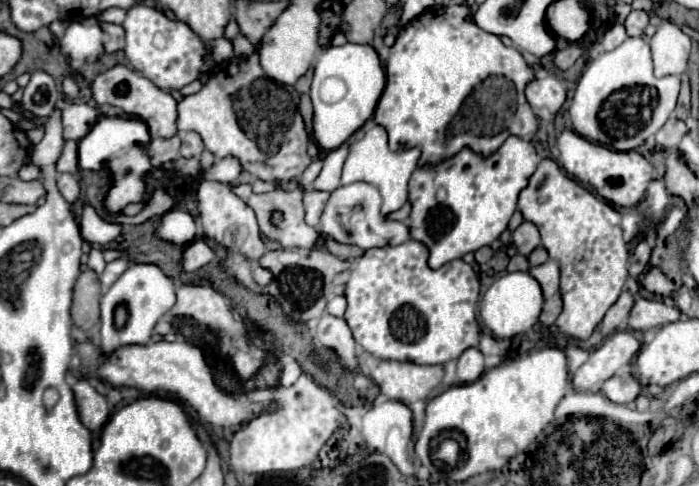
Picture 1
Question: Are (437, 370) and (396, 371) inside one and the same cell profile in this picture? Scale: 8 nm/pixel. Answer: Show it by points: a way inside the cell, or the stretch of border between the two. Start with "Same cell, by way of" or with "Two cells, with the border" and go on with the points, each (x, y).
Same cell, by way of (414, 368)

